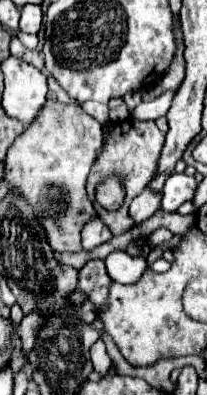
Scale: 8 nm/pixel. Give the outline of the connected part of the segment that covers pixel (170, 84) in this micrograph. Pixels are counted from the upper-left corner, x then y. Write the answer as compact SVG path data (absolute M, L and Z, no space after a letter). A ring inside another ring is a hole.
M176 20L176 38L178 38L178 54L174 56L174 66L170 66L170 70L166 70L166 74L162 78L158 78L156 84L152 84L148 90L142 92L142 100L154 100L160 94L164 94L166 90L176 90L182 82L182 76L186 74L184 70L184 40L182 40L182 32L180 32L180 22Z

